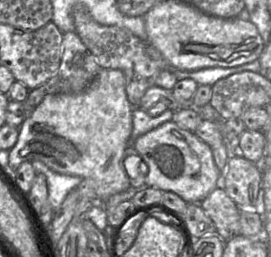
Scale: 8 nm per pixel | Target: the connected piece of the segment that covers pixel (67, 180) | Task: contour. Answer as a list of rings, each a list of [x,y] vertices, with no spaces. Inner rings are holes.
[[[38,160],[31,161],[33,168],[37,173],[41,173],[46,177],[48,188],[48,201],[53,210],[57,210],[63,203],[66,196],[81,183],[81,177],[74,175],[63,175],[54,172],[43,162]]]

